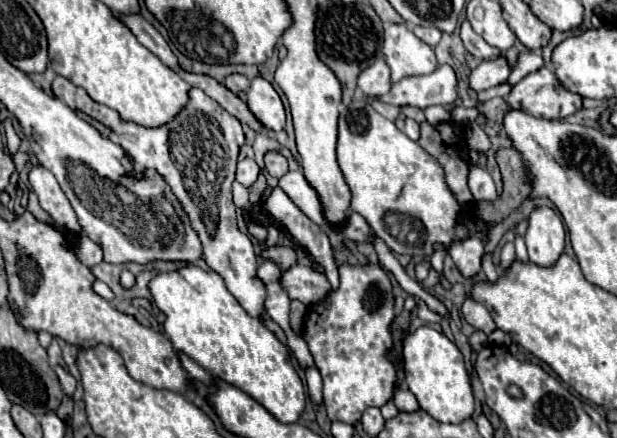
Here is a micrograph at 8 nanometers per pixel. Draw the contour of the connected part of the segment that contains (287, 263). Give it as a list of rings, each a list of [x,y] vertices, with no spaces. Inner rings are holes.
[[[283,246],[263,250],[261,256],[265,258],[265,260],[275,262],[281,270],[291,268],[291,266],[297,262],[297,258],[295,258],[295,250],[293,250],[293,248],[283,248]]]

